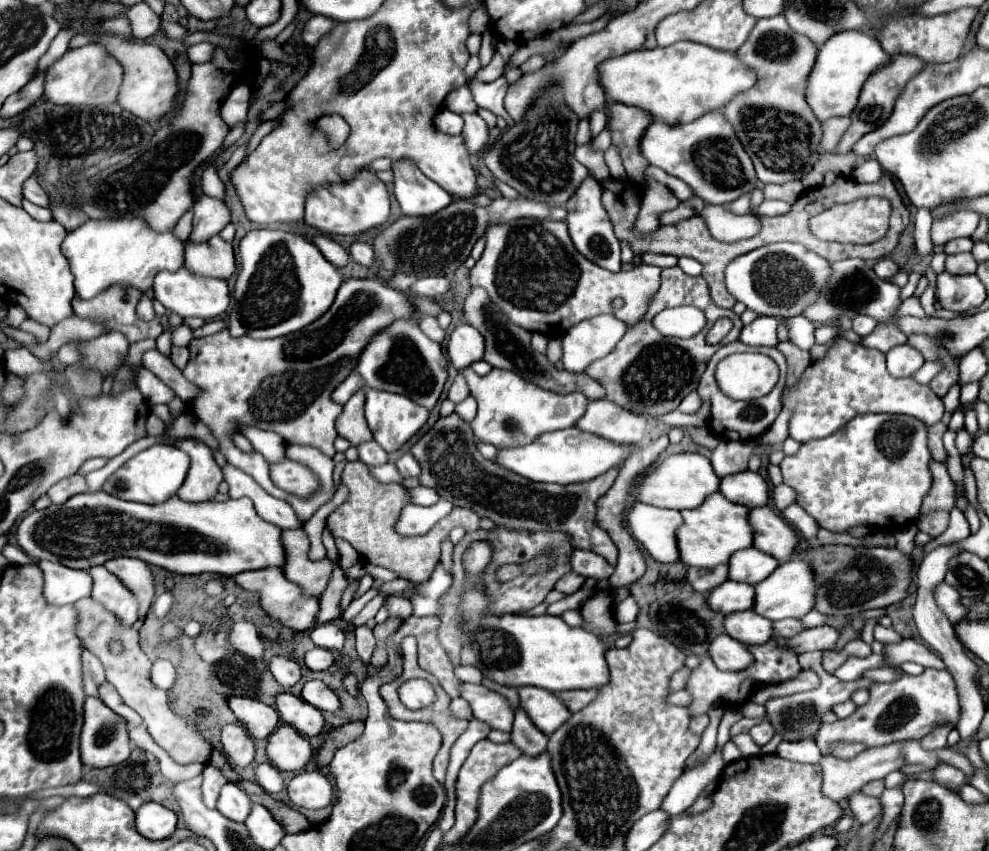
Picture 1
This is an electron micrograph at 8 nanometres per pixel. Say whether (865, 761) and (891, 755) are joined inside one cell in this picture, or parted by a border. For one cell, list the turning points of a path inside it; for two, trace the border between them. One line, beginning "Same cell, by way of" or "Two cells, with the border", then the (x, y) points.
Same cell, by way of (878, 756)

